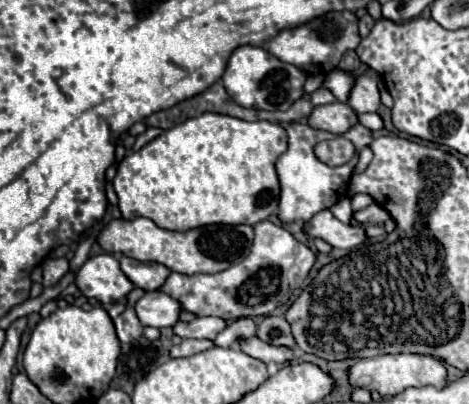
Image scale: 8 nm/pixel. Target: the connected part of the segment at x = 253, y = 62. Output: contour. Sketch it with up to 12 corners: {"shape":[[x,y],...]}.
{"shape":[[241,46],[223,74],[239,106],[289,110],[305,72]]}

